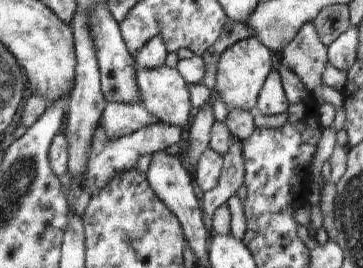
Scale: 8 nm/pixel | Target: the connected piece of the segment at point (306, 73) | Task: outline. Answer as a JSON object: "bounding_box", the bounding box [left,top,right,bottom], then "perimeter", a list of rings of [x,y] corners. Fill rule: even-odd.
{"bounding_box":[280,22,344,112],"perimeter":[[[312,22],[302,25],[302,28],[298,29],[298,34],[280,50],[280,53],[282,64],[286,65],[293,73],[296,73],[300,77],[306,90],[313,94],[318,94],[317,100],[320,106],[323,103],[330,103],[334,107],[335,112],[340,110],[344,103],[341,92],[334,90],[332,86],[326,86],[322,82],[324,69],[329,63],[327,59],[327,47],[321,43]]]}

